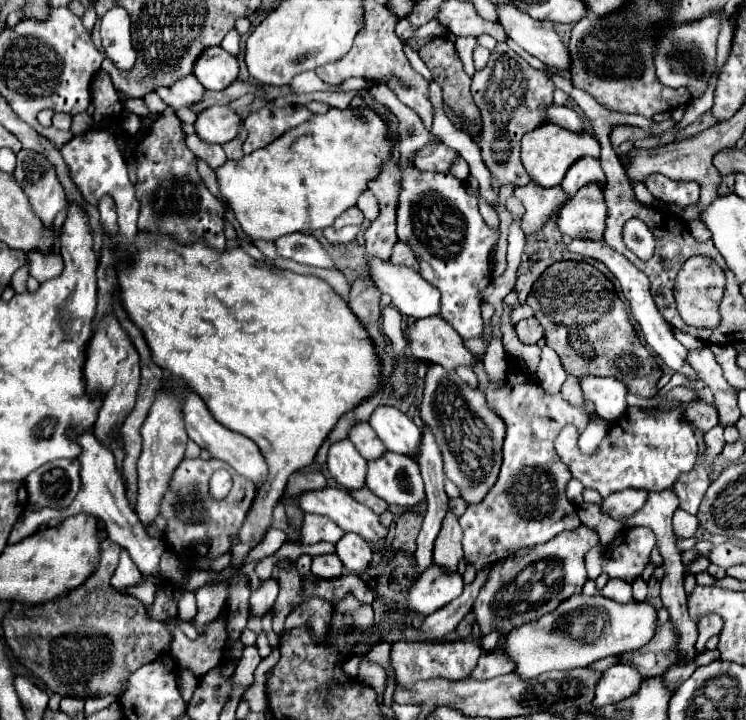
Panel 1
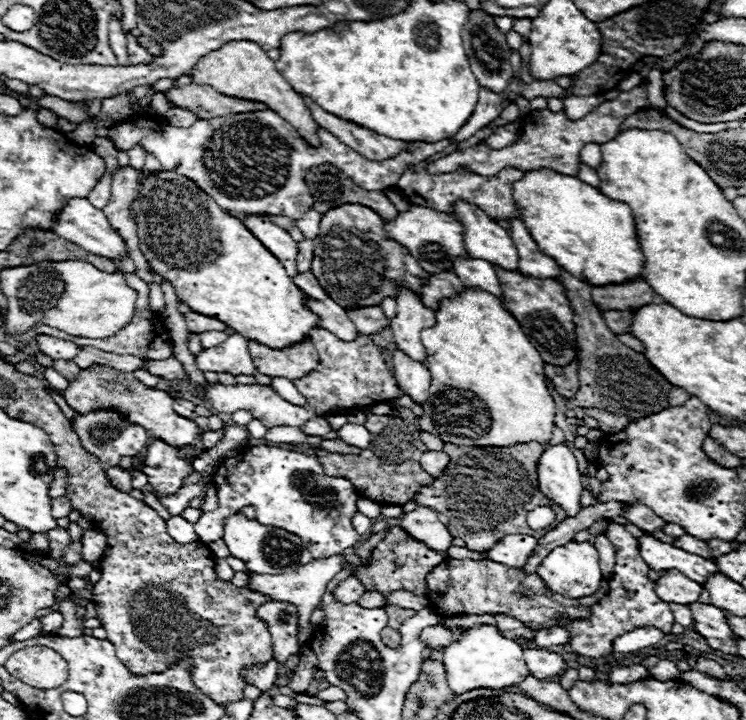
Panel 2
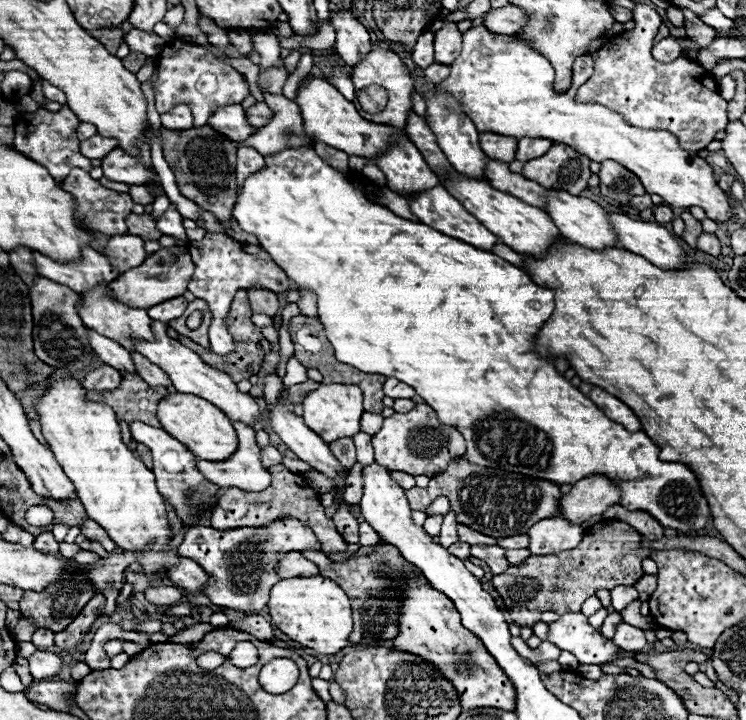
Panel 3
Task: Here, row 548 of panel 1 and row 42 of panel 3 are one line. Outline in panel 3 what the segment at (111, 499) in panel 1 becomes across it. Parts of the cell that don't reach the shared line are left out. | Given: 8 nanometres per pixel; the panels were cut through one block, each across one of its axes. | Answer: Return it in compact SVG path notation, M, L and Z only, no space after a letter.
M130 30L126 36L124 36L124 42L130 46L130 50L136 50L136 52L142 52L146 56L158 56L160 50L164 48L164 40L160 36L156 36L154 32L144 32L144 30Z

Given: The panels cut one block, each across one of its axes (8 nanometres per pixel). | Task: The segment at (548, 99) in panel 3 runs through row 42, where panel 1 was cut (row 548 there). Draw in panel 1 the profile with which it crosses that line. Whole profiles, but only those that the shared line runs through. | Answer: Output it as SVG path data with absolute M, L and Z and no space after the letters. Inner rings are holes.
M514 364L508 366L504 380L494 382L488 378L486 400L496 414L504 418L508 432L504 440L504 462L496 484L480 504L468 506L460 518L460 526L464 530L464 560L476 570L488 568L516 550L544 544L560 532L580 526L578 508L566 498L566 484L572 474L556 456L554 440L566 424L584 428L590 414L596 412L590 400L584 400L580 406L572 406L560 394L546 394L528 372ZM516 504L520 504L520 512L524 512L524 516L518 514Z

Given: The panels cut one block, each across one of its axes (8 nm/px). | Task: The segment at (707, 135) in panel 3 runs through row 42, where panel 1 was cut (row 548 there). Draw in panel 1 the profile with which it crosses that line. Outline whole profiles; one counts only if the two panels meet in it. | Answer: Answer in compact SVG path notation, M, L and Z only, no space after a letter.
M622 528L602 552L602 572L608 578L634 582L642 576L654 542L650 528Z

